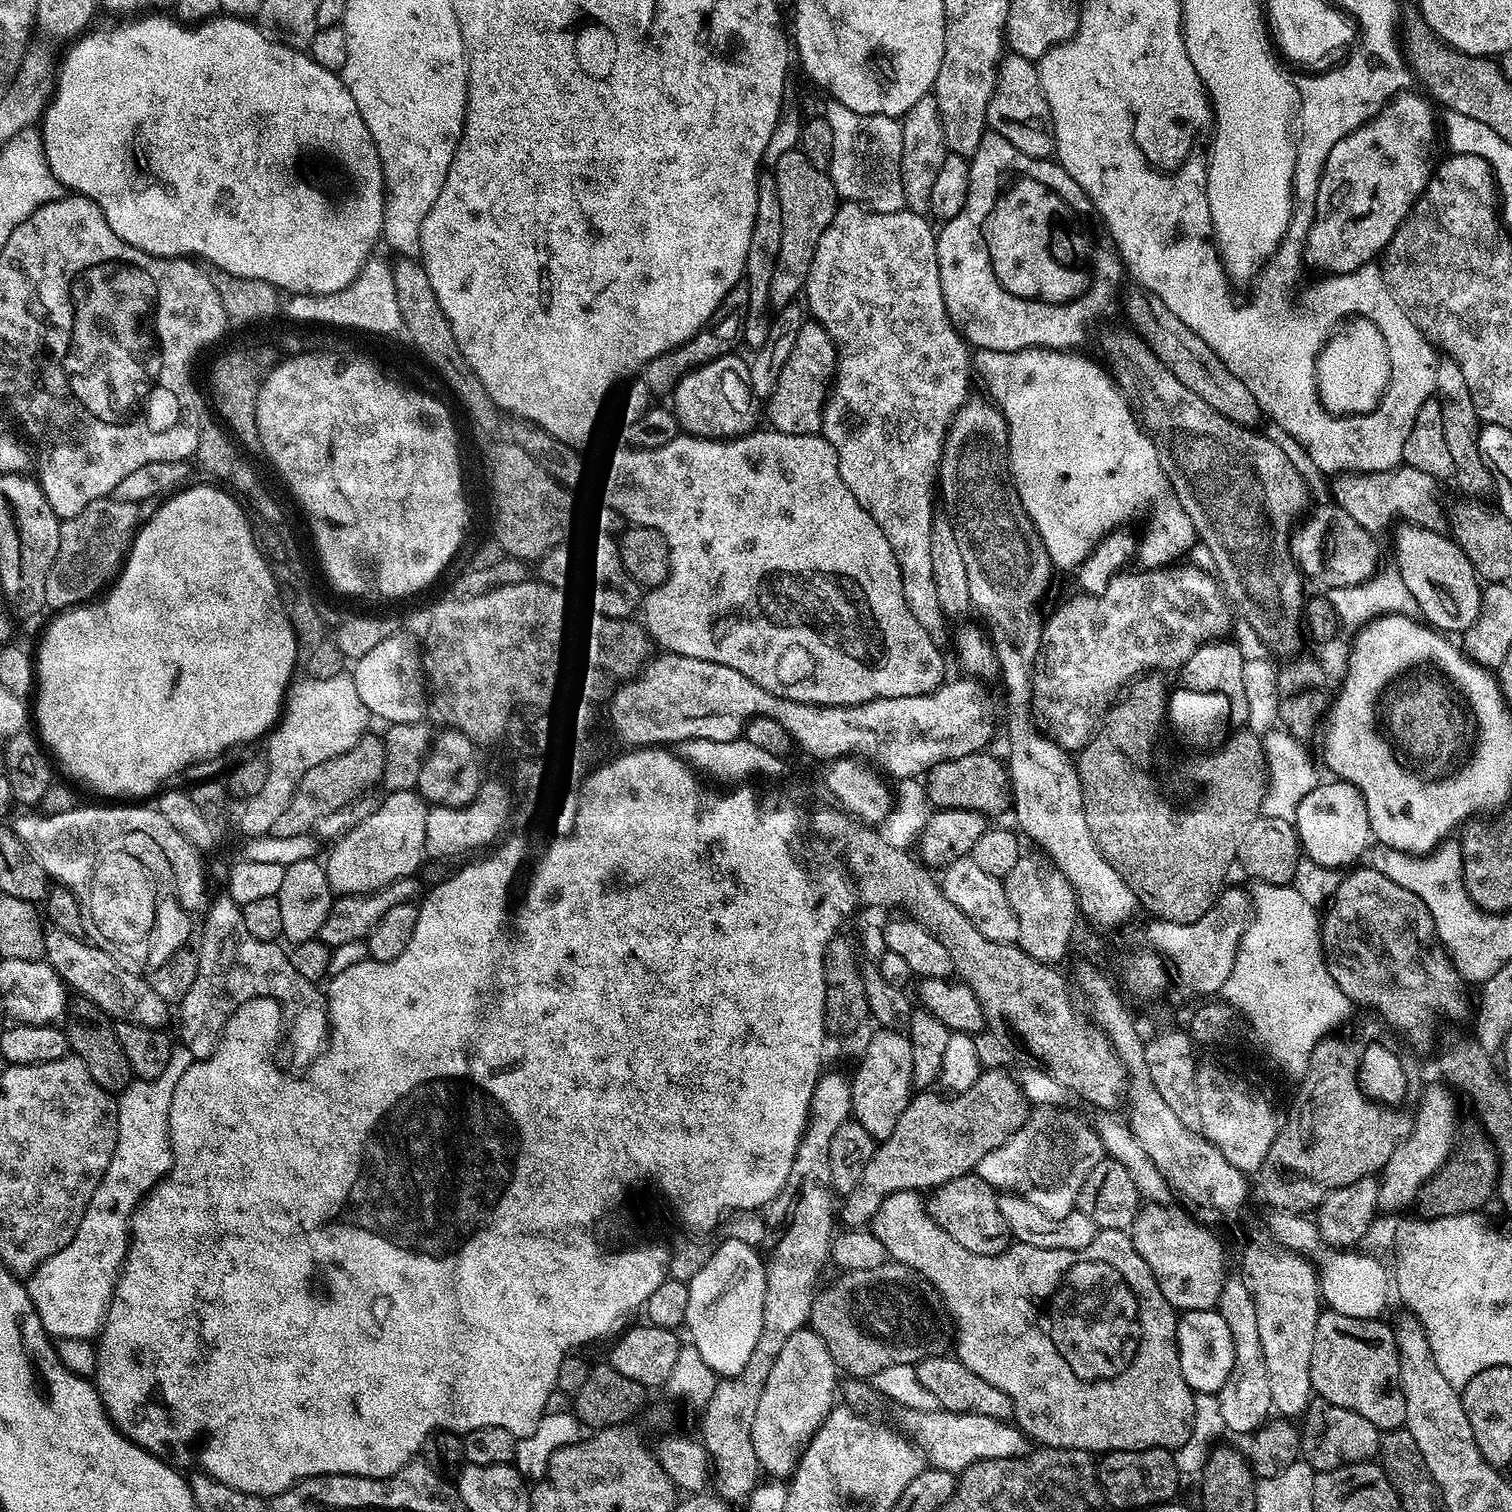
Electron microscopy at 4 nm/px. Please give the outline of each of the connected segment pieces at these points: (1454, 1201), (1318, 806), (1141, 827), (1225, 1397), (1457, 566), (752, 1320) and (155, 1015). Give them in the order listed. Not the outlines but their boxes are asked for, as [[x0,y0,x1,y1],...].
[[1418,1143,1500,1216],[1294,778,1369,866],[1079,678,1268,924],[1218,1279,1273,1434],[1395,522,1482,634],[687,1238,768,1377],[46,930,170,1029]]

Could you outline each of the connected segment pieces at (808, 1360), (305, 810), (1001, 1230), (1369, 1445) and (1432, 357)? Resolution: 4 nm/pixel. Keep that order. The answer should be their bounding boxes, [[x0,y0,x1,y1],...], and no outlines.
[[751,1328,839,1480],[270,734,384,838],[934,1174,1014,1256],[1300,1398,1381,1472],[1342,312,1438,473]]

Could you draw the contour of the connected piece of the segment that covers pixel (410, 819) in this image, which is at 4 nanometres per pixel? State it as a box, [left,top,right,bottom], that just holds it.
[323,792,428,896]

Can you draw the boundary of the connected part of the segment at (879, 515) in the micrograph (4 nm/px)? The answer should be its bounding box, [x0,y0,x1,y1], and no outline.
[803,202,970,638]

